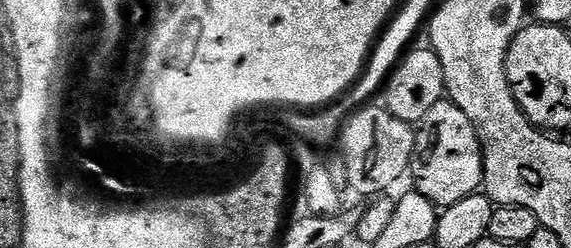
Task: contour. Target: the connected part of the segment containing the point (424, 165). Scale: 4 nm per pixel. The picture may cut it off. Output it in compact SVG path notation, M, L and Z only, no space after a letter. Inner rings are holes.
M450 99L429 107L429 115L418 122L415 154L411 157L409 177L415 180L414 192L425 195L440 210L455 203L455 197L465 199L483 189L483 148L469 115Z

